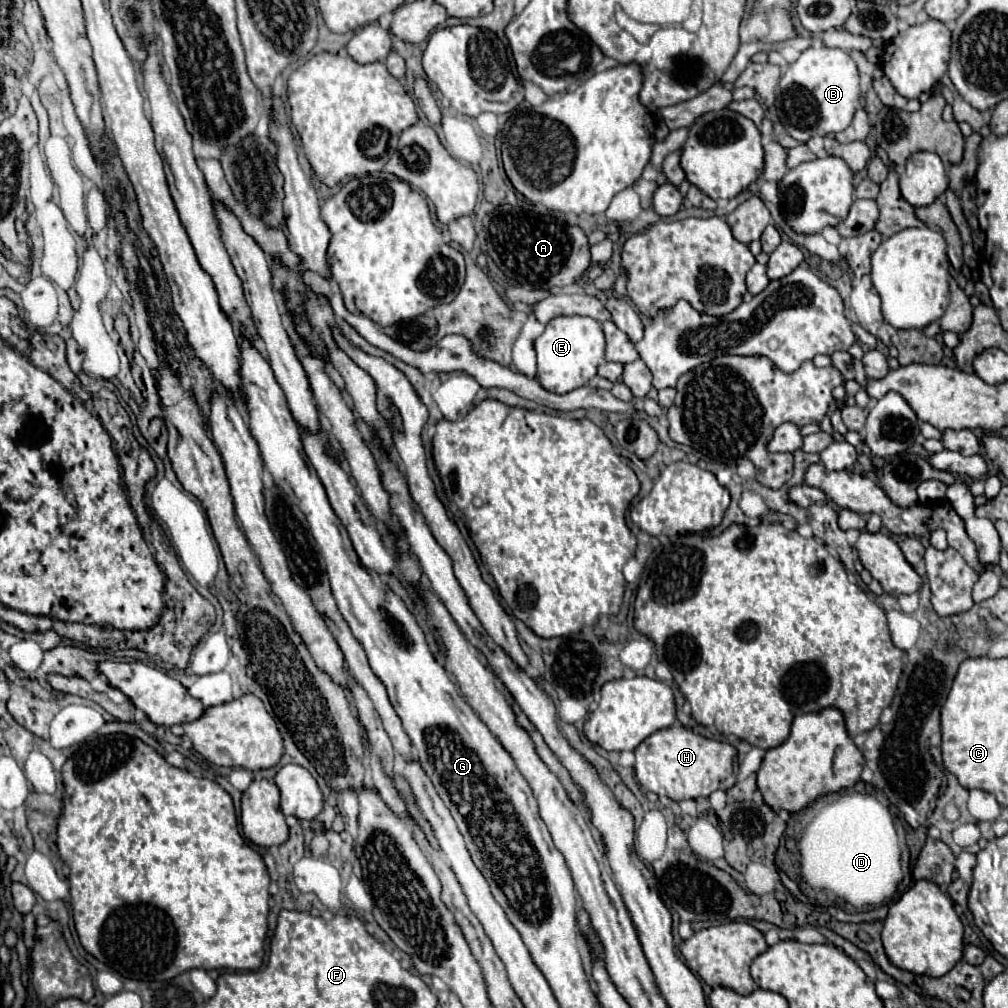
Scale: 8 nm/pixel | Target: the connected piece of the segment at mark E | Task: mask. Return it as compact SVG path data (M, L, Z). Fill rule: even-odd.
M558 316L546 324L542 336L536 338L538 352L538 382L554 392L566 394L578 386L586 386L596 376L598 366L604 362L604 332L602 324L586 316Z

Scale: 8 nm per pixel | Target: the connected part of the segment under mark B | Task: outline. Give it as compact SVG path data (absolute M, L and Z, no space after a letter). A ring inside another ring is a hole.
M814 44L800 54L800 58L788 66L780 78L778 88L778 118L786 132L798 142L806 142L812 136L828 136L842 132L856 112L860 102L860 78L854 60L842 48L828 48Z

